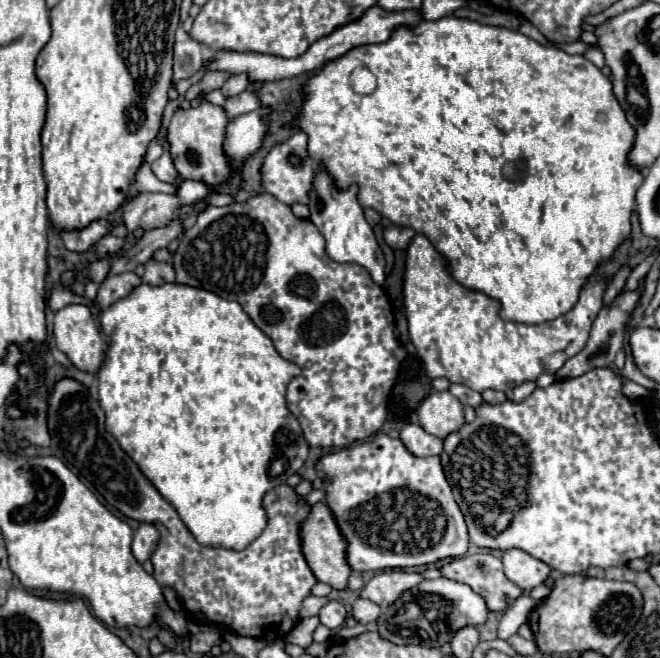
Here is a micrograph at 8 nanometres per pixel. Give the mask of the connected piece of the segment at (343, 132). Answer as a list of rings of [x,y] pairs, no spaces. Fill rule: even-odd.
[[[445,16],[435,22],[423,20],[415,28],[397,28],[383,44],[365,44],[349,50],[345,56],[325,64],[317,74],[313,74],[305,84],[305,94],[307,98],[303,102],[299,124],[309,136],[307,150],[311,158],[325,164],[327,172],[335,176],[335,184],[339,184],[339,188],[347,188],[355,182],[359,186],[357,198],[363,206],[375,208],[381,216],[397,226],[409,226],[415,232],[427,236],[435,250],[445,256],[449,274],[461,286],[479,290],[497,300],[499,316],[503,320],[541,324],[569,312],[577,304],[581,288],[589,282],[597,266],[609,262],[619,246],[631,238],[635,192],[643,184],[643,172],[629,164],[629,152],[635,144],[637,132],[627,122],[625,112],[613,94],[611,80],[581,54],[567,54],[553,46],[541,46],[529,36],[509,28]],[[357,66],[365,66],[375,74],[377,88],[373,94],[357,94],[351,88],[349,76]]]

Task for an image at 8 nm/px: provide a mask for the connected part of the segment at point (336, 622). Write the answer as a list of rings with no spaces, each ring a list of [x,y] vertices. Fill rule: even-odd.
[[[329,600],[329,602],[321,608],[321,612],[319,612],[319,620],[321,620],[323,626],[327,626],[327,628],[331,628],[331,630],[337,630],[337,628],[343,626],[345,614],[347,614],[347,612],[345,612],[345,606],[343,606],[341,602]]]

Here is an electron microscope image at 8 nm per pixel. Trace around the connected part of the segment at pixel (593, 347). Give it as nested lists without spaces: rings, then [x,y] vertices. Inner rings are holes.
[[[635,290],[635,292],[627,292],[627,294],[619,294],[615,298],[615,302],[609,306],[609,308],[603,308],[599,312],[599,316],[595,318],[595,324],[593,324],[593,330],[591,330],[591,338],[587,342],[587,346],[575,354],[573,358],[569,358],[561,370],[555,372],[557,380],[561,378],[575,378],[575,376],[581,376],[583,372],[589,372],[591,368],[603,368],[603,366],[611,366],[613,360],[615,360],[615,354],[621,350],[623,346],[623,328],[629,320],[629,312],[635,308],[635,302],[639,298],[641,290]]]

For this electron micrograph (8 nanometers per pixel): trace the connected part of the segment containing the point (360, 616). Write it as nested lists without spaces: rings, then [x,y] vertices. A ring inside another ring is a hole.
[[[359,598],[355,604],[353,604],[353,618],[359,622],[359,624],[369,624],[369,622],[375,622],[381,614],[381,608],[369,600],[363,600]]]

